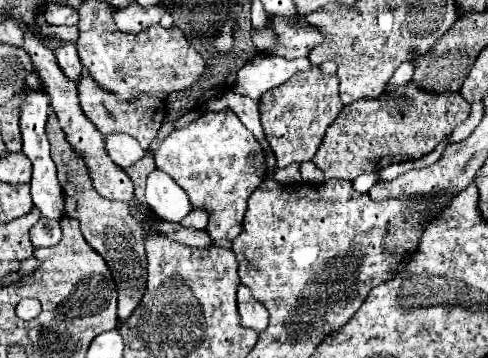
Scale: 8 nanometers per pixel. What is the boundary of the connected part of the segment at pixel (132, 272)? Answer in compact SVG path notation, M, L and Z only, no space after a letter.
M50 114L46 124L46 136L52 144L52 160L58 170L58 182L64 192L64 208L68 218L76 218L80 222L80 230L86 238L86 242L106 260L106 264L112 270L112 276L116 280L118 288L118 318L124 322L128 316L136 310L144 290L146 290L146 252L144 252L144 234L146 226L138 220L142 220L140 214L132 214L132 208L124 202L112 202L102 198L94 186L92 180L88 180L88 170L84 162L76 156L76 152L66 142L66 136L56 120L54 114Z

